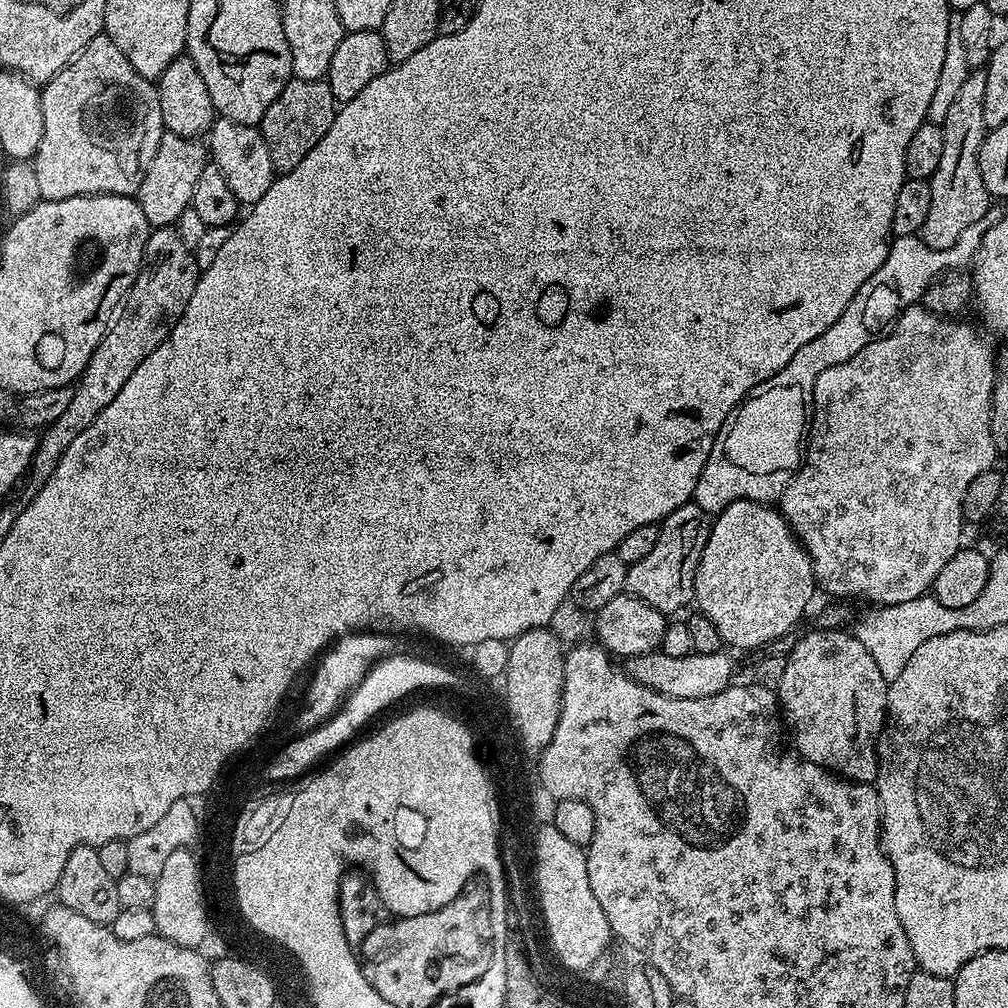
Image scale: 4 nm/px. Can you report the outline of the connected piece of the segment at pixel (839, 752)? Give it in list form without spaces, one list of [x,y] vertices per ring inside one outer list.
[[[823,626],[817,629],[817,632],[806,633],[793,646],[792,653],[791,648],[787,653],[786,670],[778,689],[783,723],[790,729],[795,751],[803,759],[814,762],[819,768],[827,768],[843,779],[875,785],[876,776],[880,773],[876,744],[880,741],[888,715],[889,681],[882,678],[882,670],[878,670],[874,658],[870,658],[870,650],[866,650],[851,631]]]

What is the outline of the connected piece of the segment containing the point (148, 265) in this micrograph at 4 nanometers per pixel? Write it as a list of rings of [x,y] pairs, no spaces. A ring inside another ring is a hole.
[[[175,227],[152,228],[144,247],[144,265],[132,283],[132,289],[122,305],[118,318],[113,319],[104,341],[94,350],[90,362],[84,367],[84,373],[75,381],[74,398],[68,410],[59,415],[58,420],[43,429],[39,437],[36,453],[32,455],[32,464],[23,481],[25,497],[31,498],[54,474],[54,466],[66,454],[66,446],[86,430],[118,398],[118,390],[126,386],[130,374],[158,350],[158,346],[170,334],[170,330],[182,318],[190,294],[194,294],[196,280],[200,277],[201,265],[196,265],[193,249],[186,246],[176,232]],[[44,435],[44,436],[43,436]],[[28,480],[28,481],[27,481]]]

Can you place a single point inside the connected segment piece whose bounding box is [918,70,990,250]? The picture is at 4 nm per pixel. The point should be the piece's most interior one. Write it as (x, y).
(958, 198)

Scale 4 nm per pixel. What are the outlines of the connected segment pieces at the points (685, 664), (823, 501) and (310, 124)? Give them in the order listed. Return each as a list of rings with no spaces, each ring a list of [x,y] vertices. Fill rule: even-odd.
[[[721,650],[714,654],[698,654],[670,658],[670,654],[661,652],[647,652],[641,656],[629,656],[626,660],[628,677],[637,684],[646,686],[658,694],[666,694],[670,698],[706,698],[718,694],[729,684],[733,683],[732,660],[727,651]]]
[[[923,306],[905,308],[904,311],[896,317],[894,327],[891,331],[881,335],[877,339],[871,340],[862,350],[858,350],[858,354],[854,354],[854,358],[850,358],[841,364],[830,366],[826,370],[822,370],[822,374],[818,374],[818,378],[814,382],[812,402],[810,405],[810,431],[806,436],[806,447],[802,452],[800,469],[794,474],[794,478],[788,483],[784,493],[780,495],[778,511],[788,519],[788,525],[792,527],[792,531],[795,532],[797,538],[800,539],[800,545],[808,551],[808,556],[812,559],[812,565],[814,566],[817,585],[819,585],[823,591],[825,588],[825,590],[832,595],[832,598],[865,596],[866,599],[872,600],[868,602],[876,606],[897,604],[898,602],[914,602],[914,598],[925,595],[925,593],[931,589],[933,582],[938,578],[938,570],[942,570],[942,566],[946,566],[946,562],[950,562],[950,558],[954,558],[954,554],[959,552],[962,547],[962,541],[960,541],[960,539],[964,536],[964,528],[966,529],[966,521],[962,514],[962,498],[966,498],[966,486],[970,486],[970,482],[974,482],[974,478],[978,478],[978,474],[989,471],[989,469],[995,465],[992,463],[996,460],[998,449],[994,442],[994,438],[990,434],[990,410],[992,409],[992,395],[994,394],[994,382],[996,381],[996,356],[994,355],[994,348],[992,352],[991,346],[988,345],[970,325],[959,324],[960,322],[959,319],[945,318],[943,315],[930,312]]]
[[[289,80],[258,125],[270,150],[273,169],[280,174],[294,170],[294,166],[298,166],[298,162],[302,162],[302,158],[306,158],[306,154],[318,146],[326,130],[330,130],[337,111],[337,102],[324,80]]]

